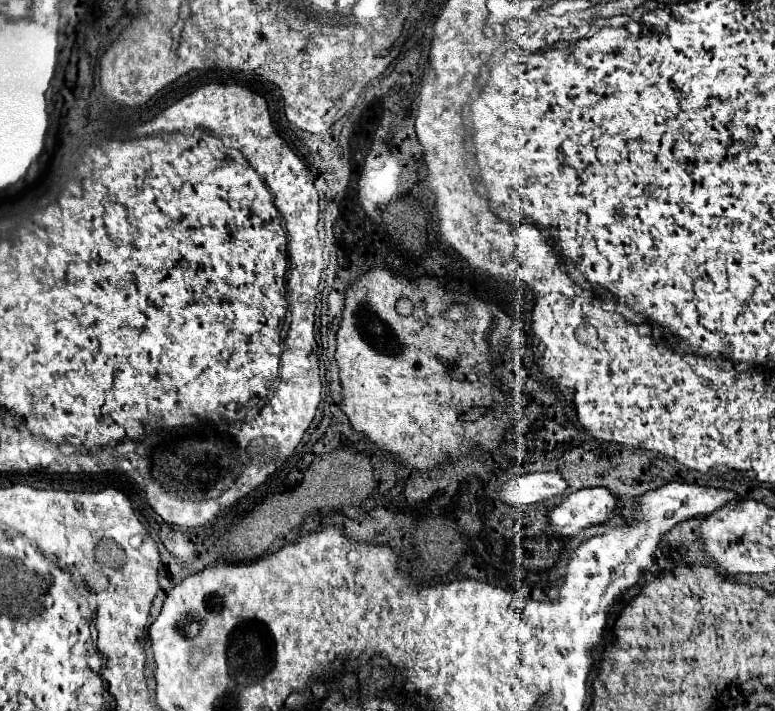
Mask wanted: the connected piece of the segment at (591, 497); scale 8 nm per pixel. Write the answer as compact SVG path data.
M604 487L578 489L548 509L548 531L560 537L576 535L584 527L608 521L616 505L616 497Z

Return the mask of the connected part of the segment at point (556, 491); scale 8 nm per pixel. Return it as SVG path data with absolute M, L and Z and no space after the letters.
M524 473L512 475L500 485L498 497L502 503L522 507L562 495L568 483L558 473Z

